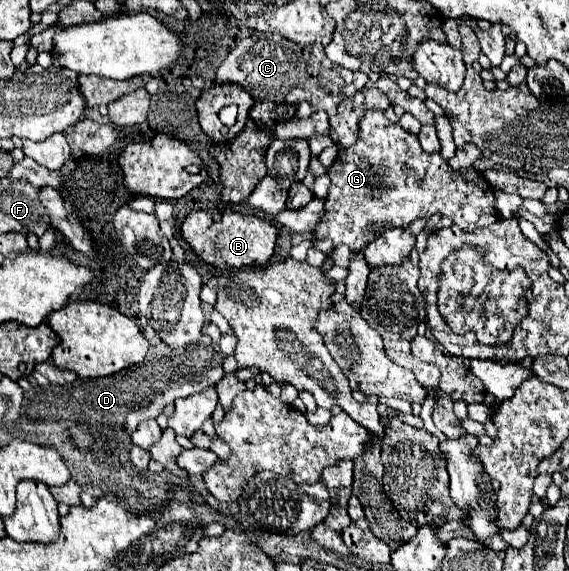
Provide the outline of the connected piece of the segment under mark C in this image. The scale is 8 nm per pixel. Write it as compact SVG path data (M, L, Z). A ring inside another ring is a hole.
M254 33L248 39L240 41L236 49L224 59L220 69L216 71L216 83L234 83L244 87L256 101L272 101L272 103L288 103L298 105L308 101L314 111L326 111L328 115L336 115L336 107L342 99L354 95L364 89L368 77L364 73L354 73L344 67L330 63L322 45L306 45L300 47L282 39L278 33Z

